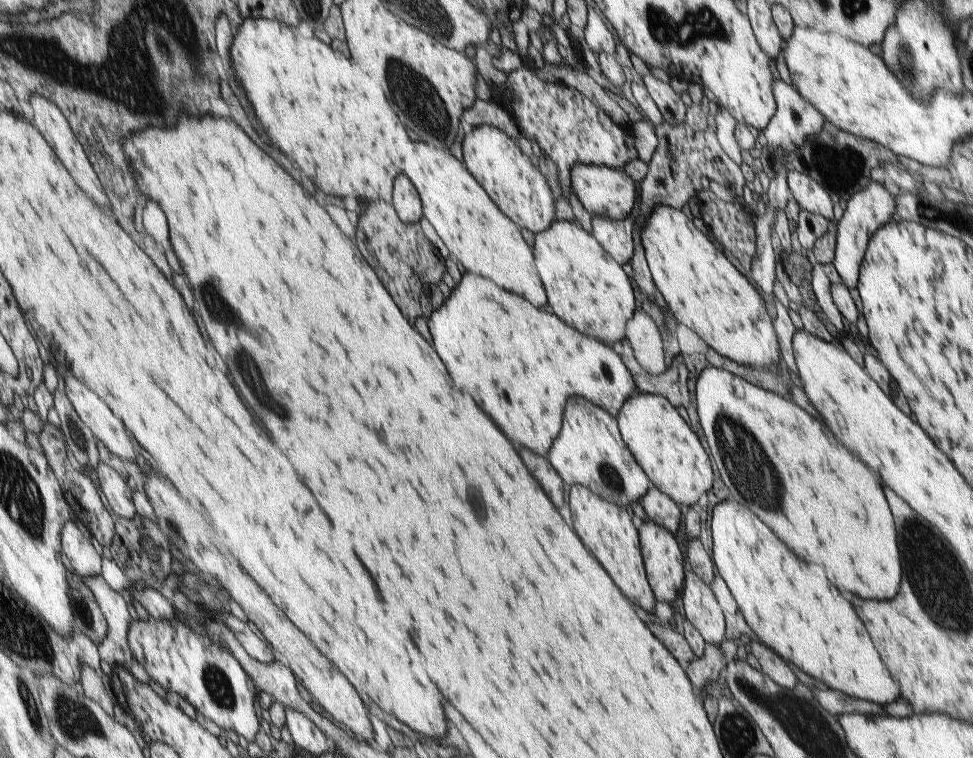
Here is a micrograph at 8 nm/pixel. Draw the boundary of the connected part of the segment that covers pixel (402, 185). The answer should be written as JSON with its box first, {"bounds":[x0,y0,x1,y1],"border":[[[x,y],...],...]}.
{"bounds":[392,174,423,224],"border":[[[398,174],[392,184],[392,203],[402,222],[416,224],[423,217],[421,199],[414,184],[406,174]]]}

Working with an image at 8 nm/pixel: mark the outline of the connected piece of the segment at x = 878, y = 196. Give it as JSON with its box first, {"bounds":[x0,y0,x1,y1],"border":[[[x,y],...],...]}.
{"bounds":[832,180,896,289],"border":[[[873,180],[868,182],[868,188],[852,194],[848,198],[844,214],[837,222],[836,247],[834,250],[834,260],[832,260],[834,268],[836,268],[843,284],[848,289],[859,286],[862,265],[866,260],[867,246],[879,231],[880,226],[884,226],[884,224],[892,221],[894,210],[896,210],[894,208],[894,198],[886,192],[886,188],[882,188],[882,184]]]}

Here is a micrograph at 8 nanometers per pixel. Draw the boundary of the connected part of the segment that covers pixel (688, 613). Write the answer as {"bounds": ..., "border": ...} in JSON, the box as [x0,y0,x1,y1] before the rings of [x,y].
{"bounds":[680,572,725,644],"border":[[[690,572],[680,603],[682,614],[700,632],[705,642],[722,644],[725,640],[725,616],[710,587]]]}

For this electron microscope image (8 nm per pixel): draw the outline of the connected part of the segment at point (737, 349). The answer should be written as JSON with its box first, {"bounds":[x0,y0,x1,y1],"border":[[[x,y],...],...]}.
{"bounds":[640,206,781,369],"border":[[[656,206],[642,226],[640,239],[652,280],[677,323],[682,322],[684,326],[694,330],[709,348],[737,364],[760,369],[775,369],[779,366],[781,349],[774,320],[768,314],[771,305],[768,298],[764,298],[764,290],[760,290],[760,286],[752,282],[752,274],[748,274],[748,270],[744,270],[744,266],[740,266],[740,262],[736,262],[732,254],[725,252],[724,246],[716,238],[712,238],[712,234],[704,234],[704,230],[696,226],[696,218],[692,218],[688,210]]]}

